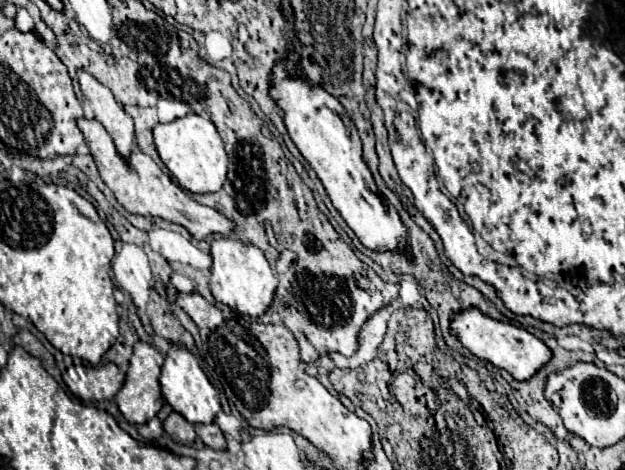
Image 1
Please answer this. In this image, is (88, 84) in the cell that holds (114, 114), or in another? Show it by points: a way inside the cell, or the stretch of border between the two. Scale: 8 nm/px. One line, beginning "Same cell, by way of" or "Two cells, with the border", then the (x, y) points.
Same cell, by way of (104, 98)

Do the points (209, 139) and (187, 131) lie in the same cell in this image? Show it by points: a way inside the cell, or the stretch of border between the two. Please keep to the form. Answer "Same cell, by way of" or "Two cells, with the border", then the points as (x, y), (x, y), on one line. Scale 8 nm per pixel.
Same cell, by way of (198, 137)

